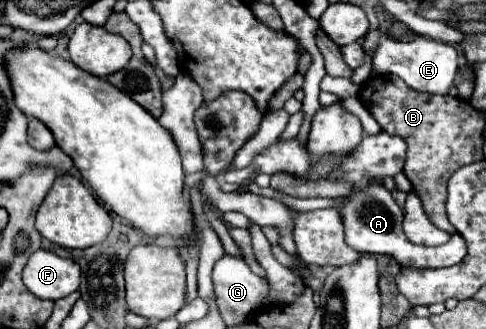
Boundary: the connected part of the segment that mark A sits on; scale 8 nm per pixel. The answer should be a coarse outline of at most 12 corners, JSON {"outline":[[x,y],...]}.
{"outline":[[365,179],[339,213],[345,243],[383,253],[401,267],[449,267],[467,255],[445,245],[413,245],[391,193]]}

